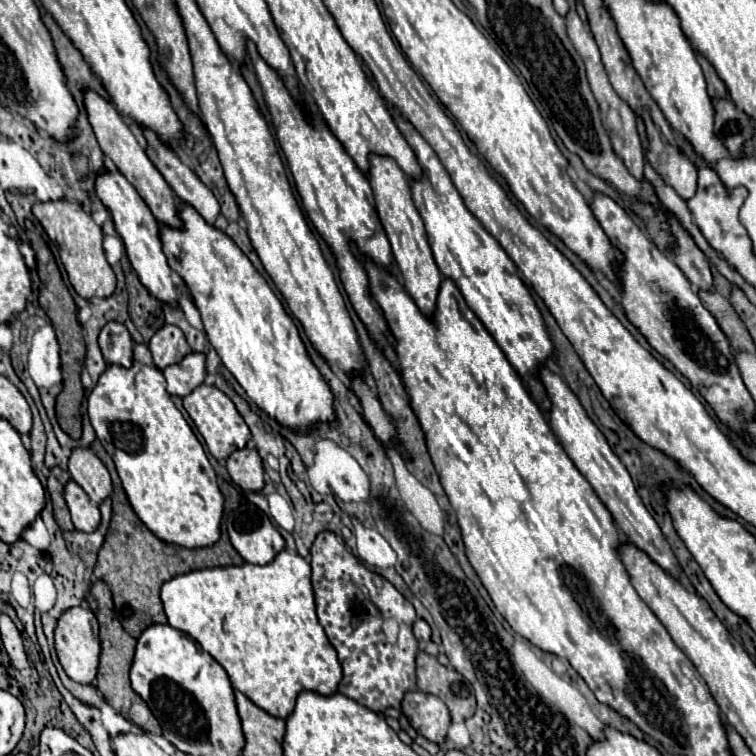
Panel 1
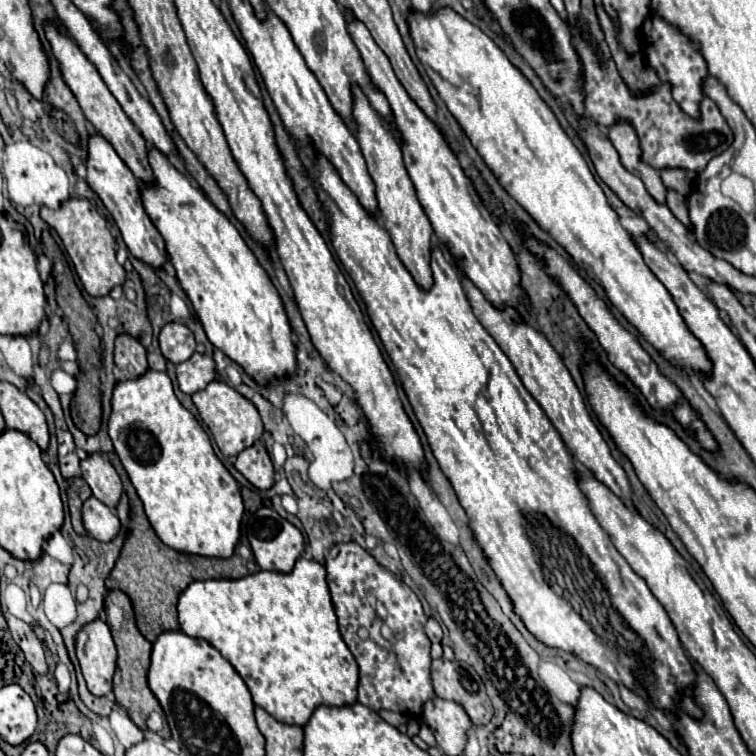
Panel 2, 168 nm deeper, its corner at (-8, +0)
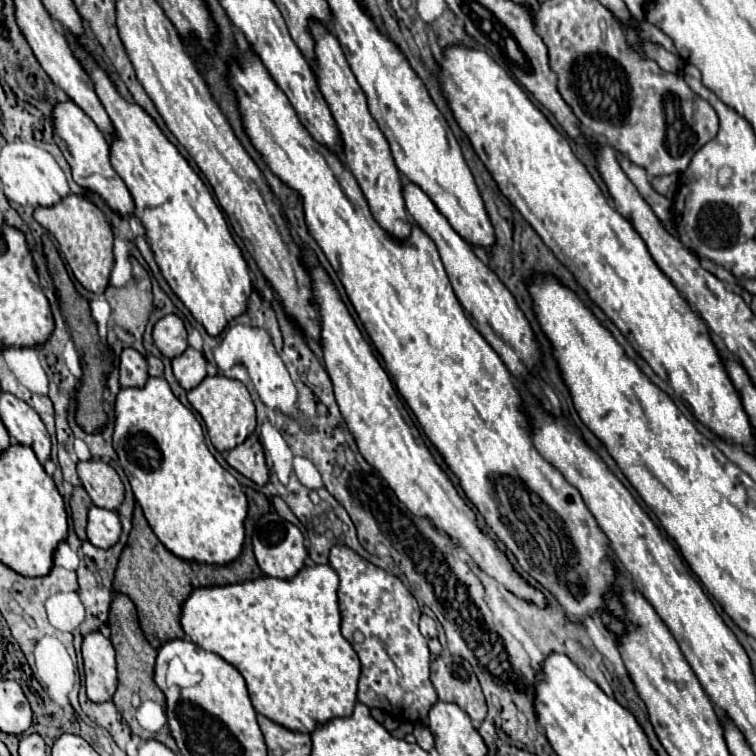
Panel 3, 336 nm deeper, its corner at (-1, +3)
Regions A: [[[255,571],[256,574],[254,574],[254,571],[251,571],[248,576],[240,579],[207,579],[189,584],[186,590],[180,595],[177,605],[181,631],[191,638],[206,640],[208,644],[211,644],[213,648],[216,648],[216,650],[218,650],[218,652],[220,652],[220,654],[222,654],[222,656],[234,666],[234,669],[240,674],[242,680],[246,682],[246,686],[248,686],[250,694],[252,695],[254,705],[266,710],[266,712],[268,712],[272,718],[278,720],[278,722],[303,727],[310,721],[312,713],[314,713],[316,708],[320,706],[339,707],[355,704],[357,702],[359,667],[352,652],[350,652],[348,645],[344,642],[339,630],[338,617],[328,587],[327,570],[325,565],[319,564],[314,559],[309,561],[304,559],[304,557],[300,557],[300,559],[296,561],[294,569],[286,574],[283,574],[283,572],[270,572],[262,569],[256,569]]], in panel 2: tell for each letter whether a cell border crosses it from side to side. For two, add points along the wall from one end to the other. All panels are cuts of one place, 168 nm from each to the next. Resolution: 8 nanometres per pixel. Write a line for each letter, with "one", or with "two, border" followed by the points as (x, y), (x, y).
A: one

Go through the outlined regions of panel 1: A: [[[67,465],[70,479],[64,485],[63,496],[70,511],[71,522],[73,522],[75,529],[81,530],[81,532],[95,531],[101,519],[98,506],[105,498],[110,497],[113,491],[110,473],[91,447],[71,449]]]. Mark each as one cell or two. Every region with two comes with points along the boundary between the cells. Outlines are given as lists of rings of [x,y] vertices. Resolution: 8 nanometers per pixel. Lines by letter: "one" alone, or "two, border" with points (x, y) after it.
A: two, border (70, 478), (94, 504), (98, 505)

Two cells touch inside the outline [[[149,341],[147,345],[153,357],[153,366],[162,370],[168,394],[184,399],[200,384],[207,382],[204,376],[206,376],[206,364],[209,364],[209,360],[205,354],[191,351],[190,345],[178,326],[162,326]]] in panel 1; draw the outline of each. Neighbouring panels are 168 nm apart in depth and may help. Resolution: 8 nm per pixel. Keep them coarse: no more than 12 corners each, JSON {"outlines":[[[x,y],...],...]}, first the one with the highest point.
{"outlines":[[[162,326],[149,341],[153,366],[178,364],[191,351],[182,330]],[[190,351],[162,370],[166,390],[184,399],[207,382],[205,354]]]}

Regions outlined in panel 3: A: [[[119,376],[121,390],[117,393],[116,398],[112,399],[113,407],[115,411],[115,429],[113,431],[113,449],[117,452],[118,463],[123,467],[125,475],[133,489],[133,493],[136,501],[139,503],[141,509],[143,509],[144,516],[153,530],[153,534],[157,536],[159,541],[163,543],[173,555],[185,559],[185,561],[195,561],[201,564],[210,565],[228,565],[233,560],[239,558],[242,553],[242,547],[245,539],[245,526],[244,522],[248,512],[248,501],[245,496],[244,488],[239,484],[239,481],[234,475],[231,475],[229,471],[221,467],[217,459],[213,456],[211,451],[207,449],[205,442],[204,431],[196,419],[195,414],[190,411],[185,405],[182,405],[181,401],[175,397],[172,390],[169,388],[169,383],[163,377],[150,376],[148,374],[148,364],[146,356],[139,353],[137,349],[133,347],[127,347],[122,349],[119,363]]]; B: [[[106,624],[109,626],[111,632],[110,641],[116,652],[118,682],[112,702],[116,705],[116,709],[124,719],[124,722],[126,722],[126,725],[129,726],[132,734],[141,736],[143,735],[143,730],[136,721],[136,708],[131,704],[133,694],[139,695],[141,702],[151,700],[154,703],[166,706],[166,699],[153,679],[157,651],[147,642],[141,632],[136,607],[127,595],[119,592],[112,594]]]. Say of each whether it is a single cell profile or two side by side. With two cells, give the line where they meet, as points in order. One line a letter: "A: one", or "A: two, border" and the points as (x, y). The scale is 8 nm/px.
A: two, border (149, 375), (142, 386), (124, 386), (121, 388)
B: one

